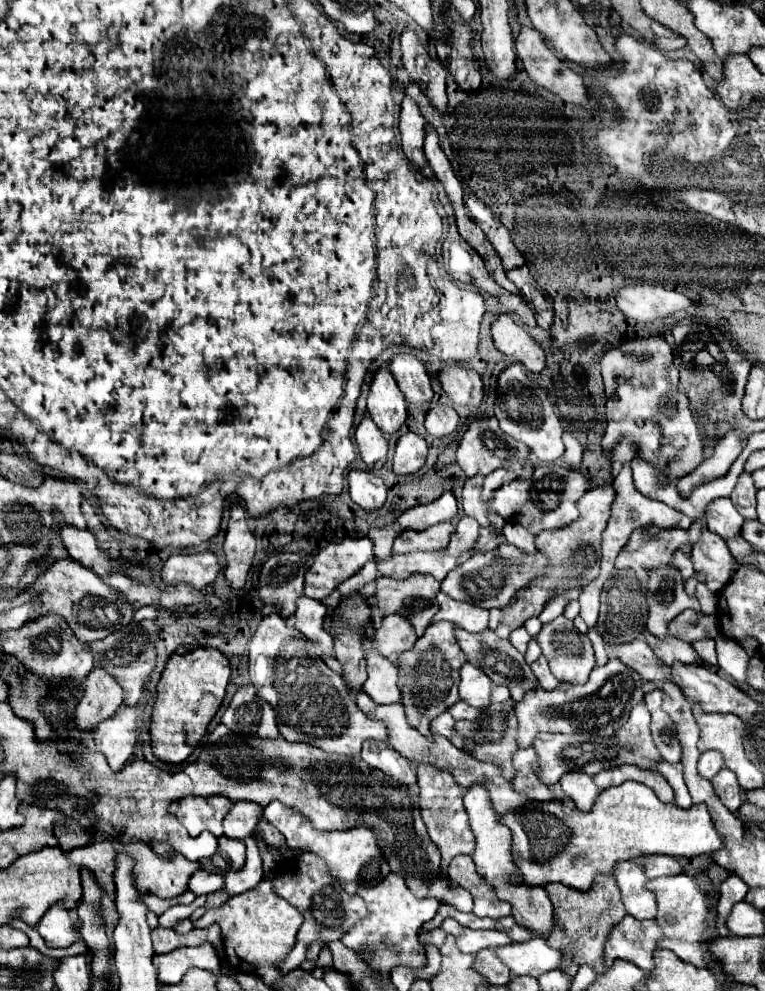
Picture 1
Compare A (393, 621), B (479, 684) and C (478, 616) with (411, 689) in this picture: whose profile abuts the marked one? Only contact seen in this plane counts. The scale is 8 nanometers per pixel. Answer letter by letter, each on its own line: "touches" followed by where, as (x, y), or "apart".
A: touches (409, 648)
B: touches (459, 680)
C: touches (447, 621)

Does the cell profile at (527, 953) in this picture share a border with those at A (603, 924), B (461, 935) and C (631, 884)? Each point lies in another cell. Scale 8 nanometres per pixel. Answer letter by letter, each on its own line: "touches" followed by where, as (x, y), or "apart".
A: touches (557, 949)
B: touches (504, 946)
C: apart

